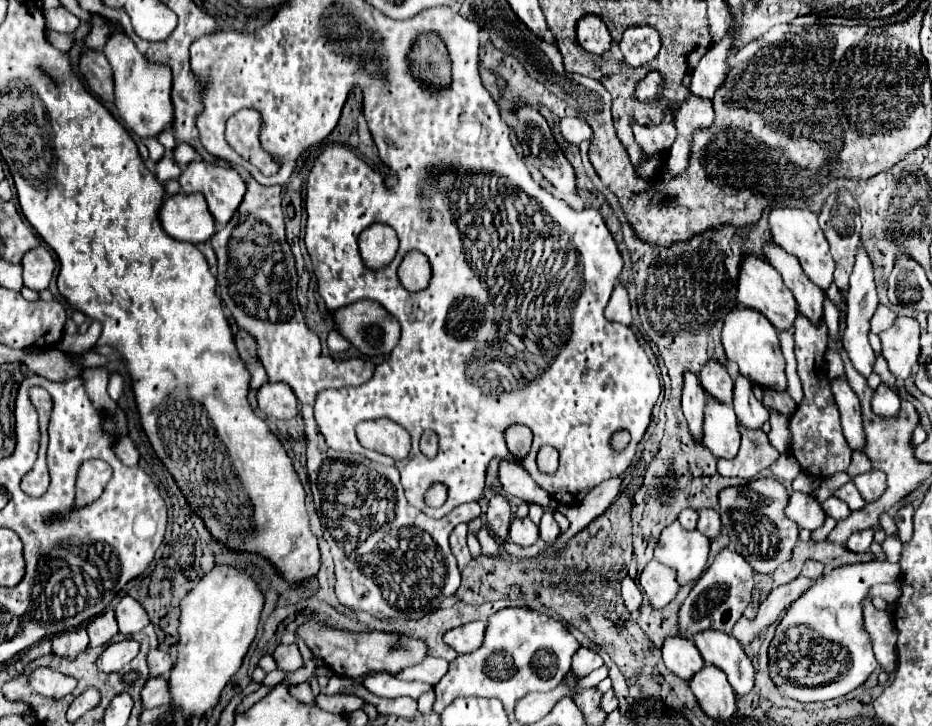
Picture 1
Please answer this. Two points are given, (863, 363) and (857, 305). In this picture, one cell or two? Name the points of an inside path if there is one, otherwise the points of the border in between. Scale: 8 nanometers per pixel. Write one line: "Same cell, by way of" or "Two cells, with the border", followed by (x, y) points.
Same cell, by way of (854, 334)

